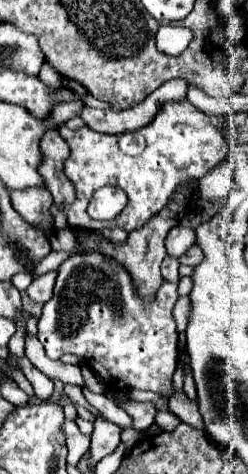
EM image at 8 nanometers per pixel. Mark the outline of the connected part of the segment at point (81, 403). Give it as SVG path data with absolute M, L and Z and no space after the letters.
M64 385L64 393L66 393L66 397L72 401L72 403L76 403L78 407L84 407L84 409L88 409L94 417L102 417L86 399L84 399L84 395L82 395L82 389L80 387L76 387L76 385Z

